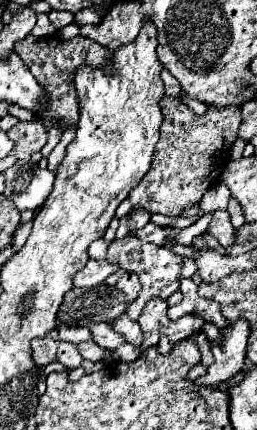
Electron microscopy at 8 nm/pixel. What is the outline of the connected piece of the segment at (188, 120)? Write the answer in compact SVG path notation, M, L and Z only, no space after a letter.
M165 96L161 100L161 110L165 120L161 126L161 138L155 146L153 166L129 194L129 200L133 210L143 208L149 214L179 218L183 210L199 204L203 194L219 180L221 168L229 162L229 150L239 138L241 108L209 106L203 116L197 116L181 100Z

